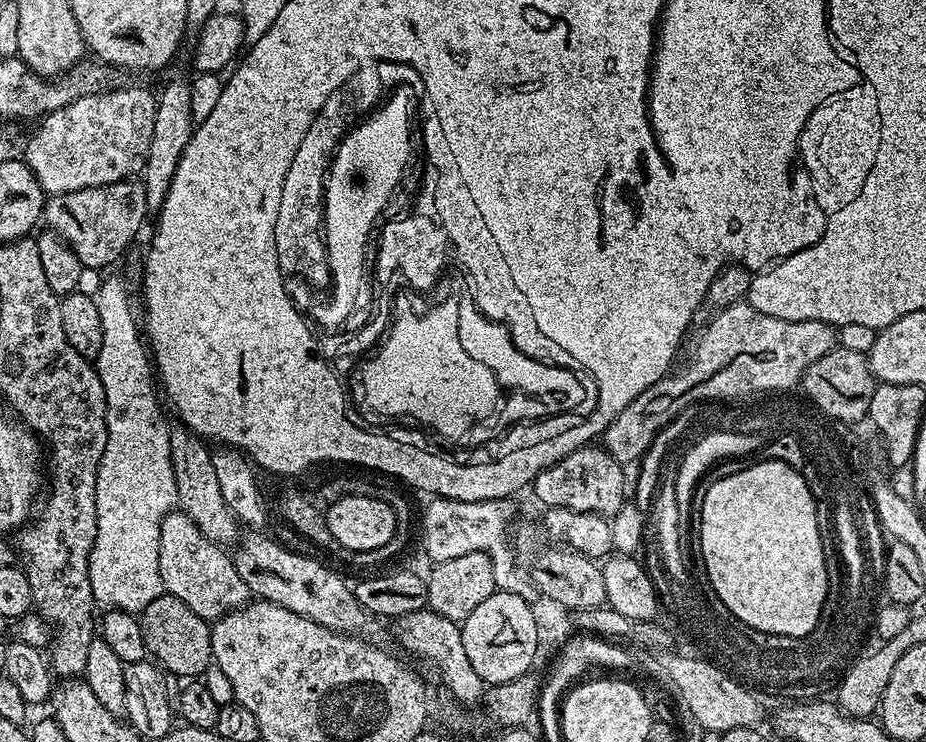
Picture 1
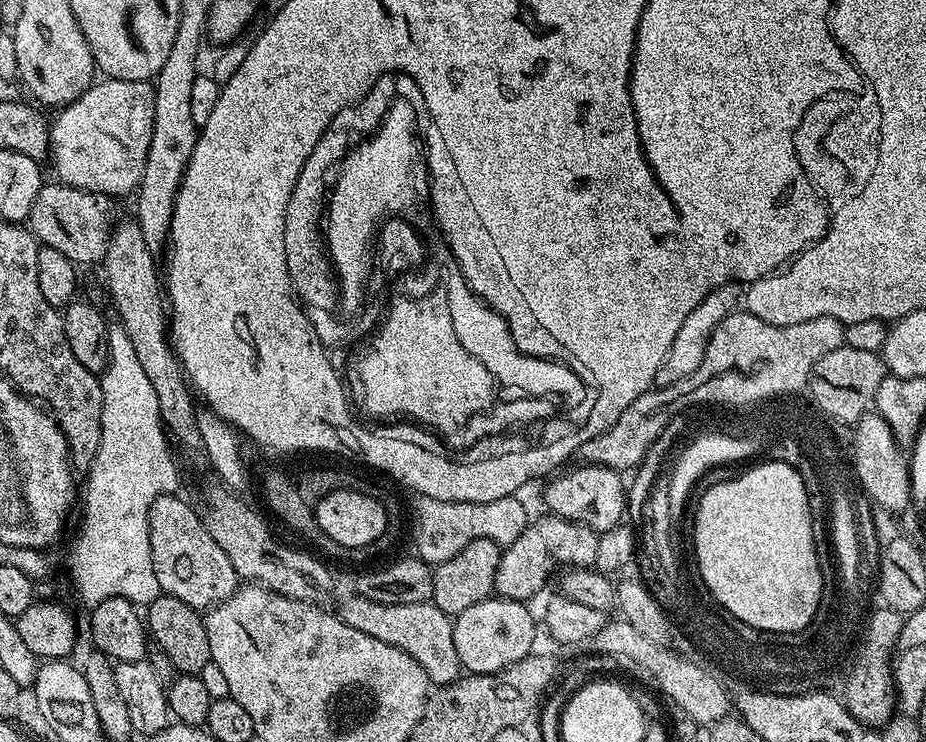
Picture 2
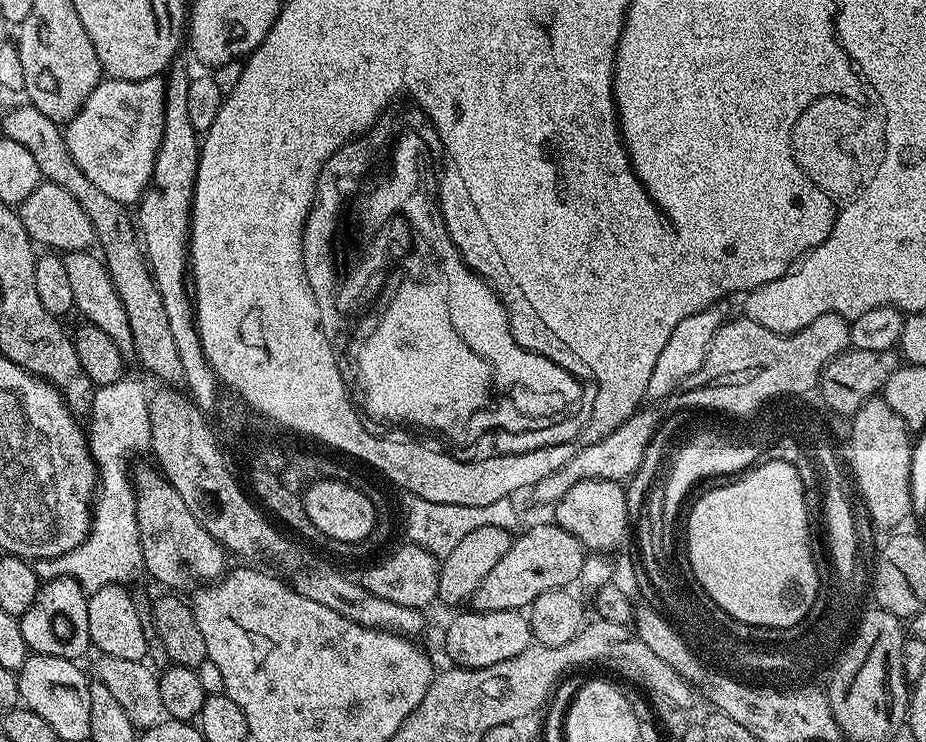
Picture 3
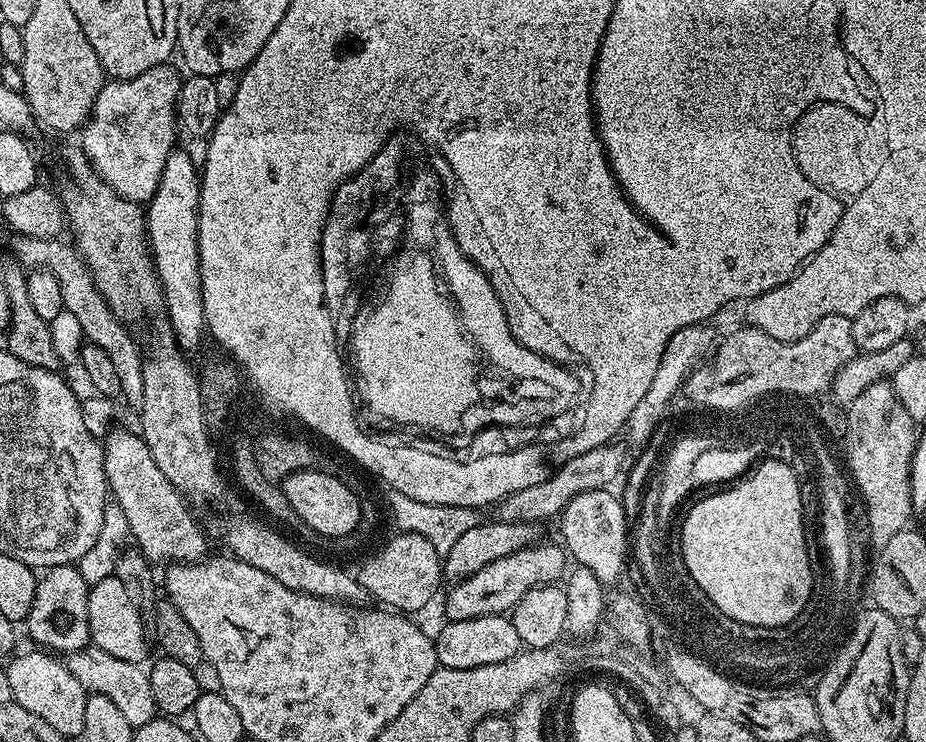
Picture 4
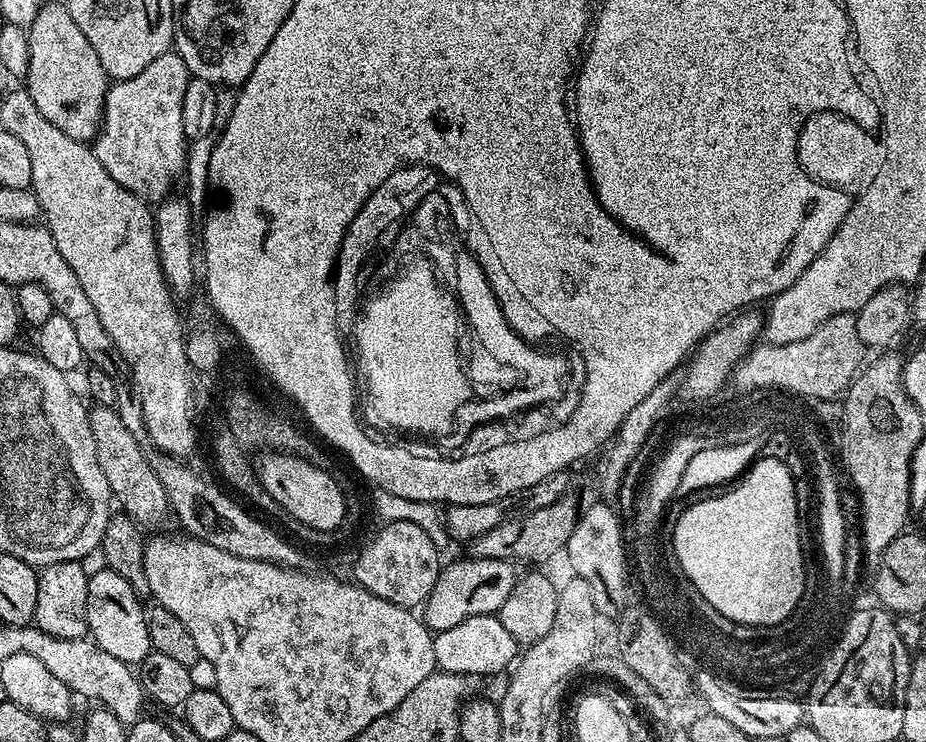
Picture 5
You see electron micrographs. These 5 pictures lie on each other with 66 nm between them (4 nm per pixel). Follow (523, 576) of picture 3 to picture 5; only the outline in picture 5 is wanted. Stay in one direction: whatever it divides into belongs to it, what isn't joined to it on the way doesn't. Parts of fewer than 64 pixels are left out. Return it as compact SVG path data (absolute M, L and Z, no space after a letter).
M481 556L467 559L456 560L453 564L445 563L441 567L438 582L434 582L422 605L422 619L433 633L450 630L450 626L458 626L458 622L466 622L466 618L499 613L502 602L506 602L510 590L514 590L518 571L513 561Z

